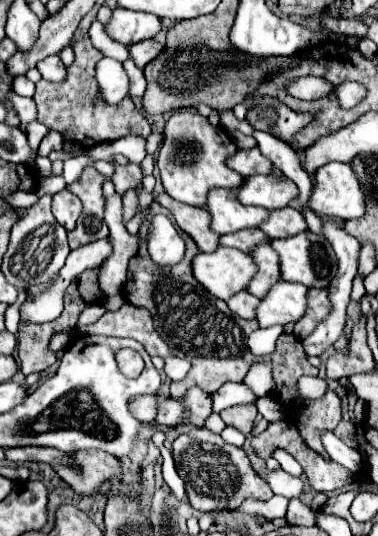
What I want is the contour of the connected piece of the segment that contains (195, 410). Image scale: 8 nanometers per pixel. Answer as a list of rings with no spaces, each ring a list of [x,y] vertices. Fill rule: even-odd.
[[[190,387],[182,399],[172,399],[157,395],[158,415],[156,421],[168,427],[176,425],[192,425],[202,427],[206,417],[212,413],[210,395],[204,393],[200,387]]]

